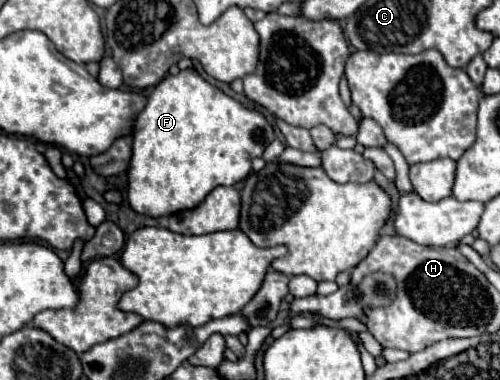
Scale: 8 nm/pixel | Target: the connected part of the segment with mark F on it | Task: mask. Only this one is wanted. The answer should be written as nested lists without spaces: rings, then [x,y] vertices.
[[[191,69],[179,75],[167,75],[149,95],[147,107],[133,125],[133,155],[127,169],[127,199],[135,213],[147,217],[167,217],[179,211],[195,209],[217,185],[235,185],[251,171],[253,157],[261,157],[265,145],[273,139],[273,127],[259,111],[245,109],[239,101],[227,97],[209,85]]]

